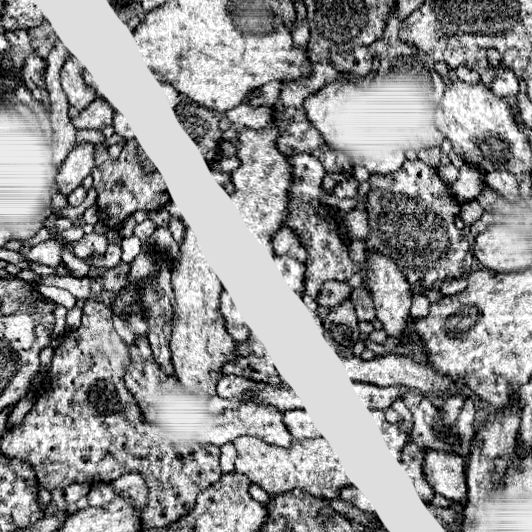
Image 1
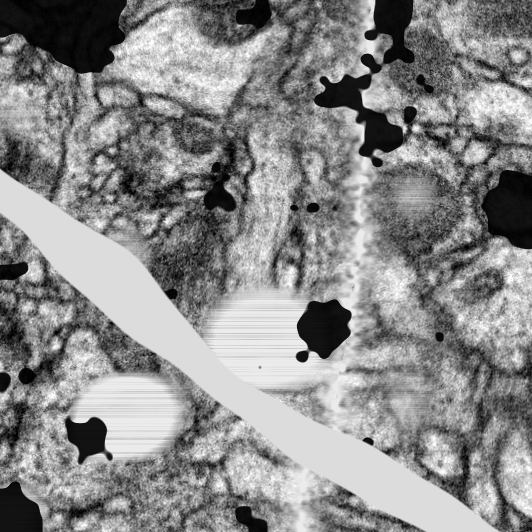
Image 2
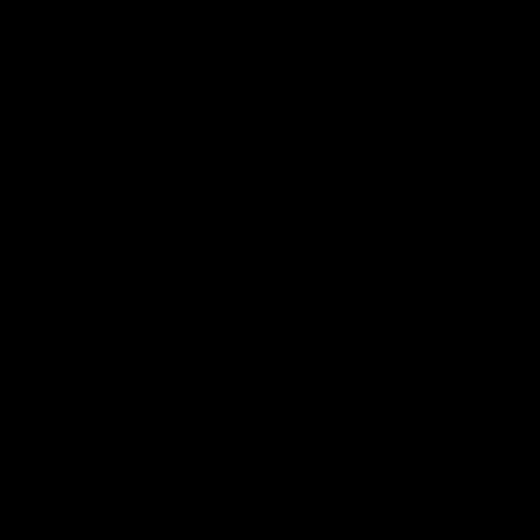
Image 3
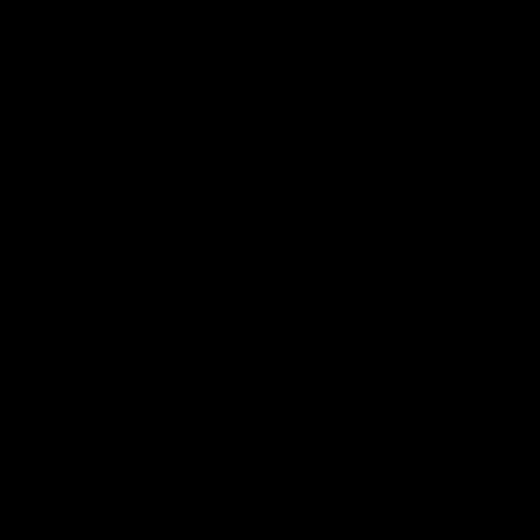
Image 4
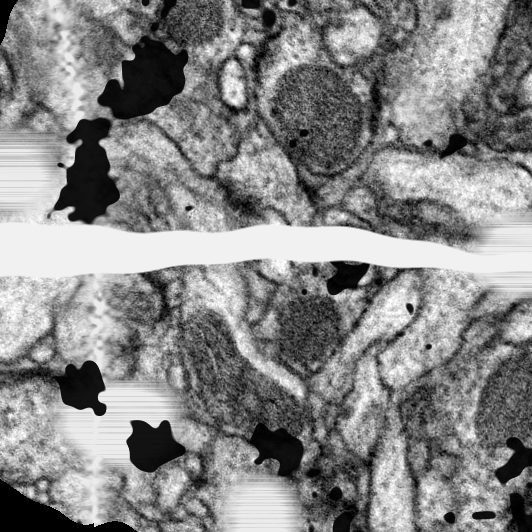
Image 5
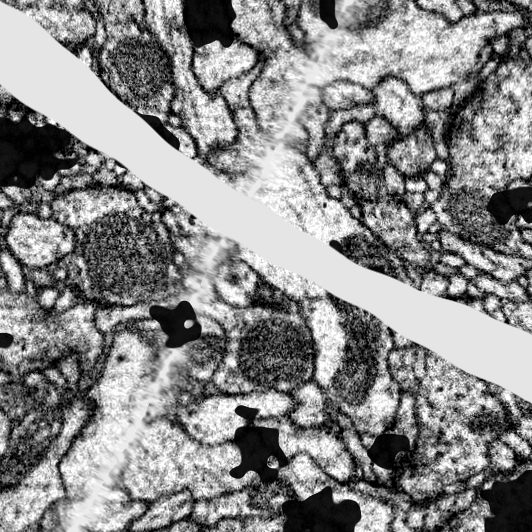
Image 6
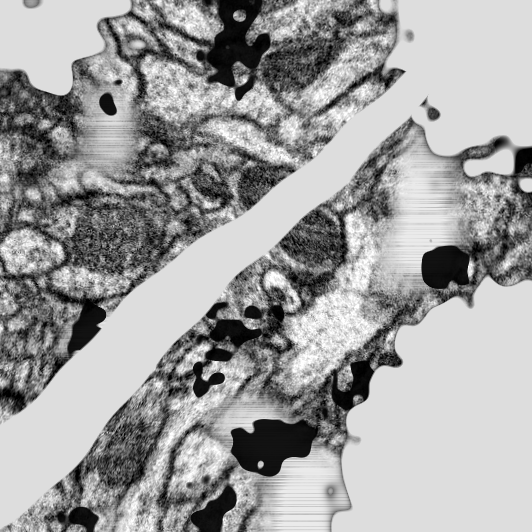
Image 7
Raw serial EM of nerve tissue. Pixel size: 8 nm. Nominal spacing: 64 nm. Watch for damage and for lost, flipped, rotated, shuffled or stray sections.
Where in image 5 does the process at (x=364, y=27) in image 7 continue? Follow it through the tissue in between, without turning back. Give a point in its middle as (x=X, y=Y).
(x=419, y=455)

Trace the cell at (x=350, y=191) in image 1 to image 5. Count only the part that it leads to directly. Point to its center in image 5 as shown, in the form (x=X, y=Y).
(x=241, y=120)

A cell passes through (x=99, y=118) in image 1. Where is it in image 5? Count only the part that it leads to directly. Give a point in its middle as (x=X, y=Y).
(x=45, y=349)

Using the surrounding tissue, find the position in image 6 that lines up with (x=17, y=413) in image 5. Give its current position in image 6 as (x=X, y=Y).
(x=501, y=111)

